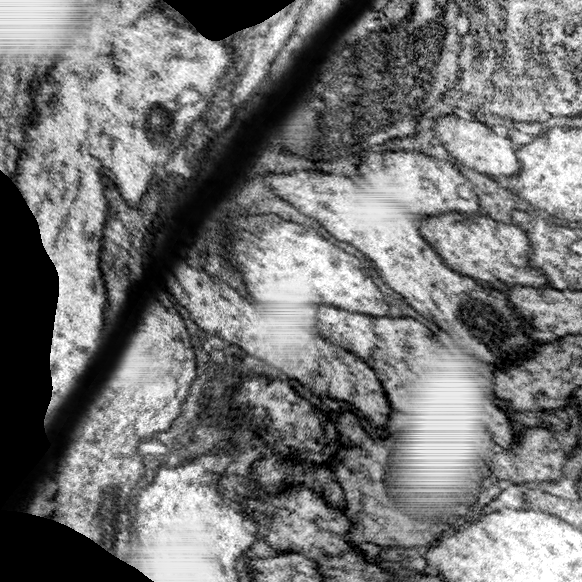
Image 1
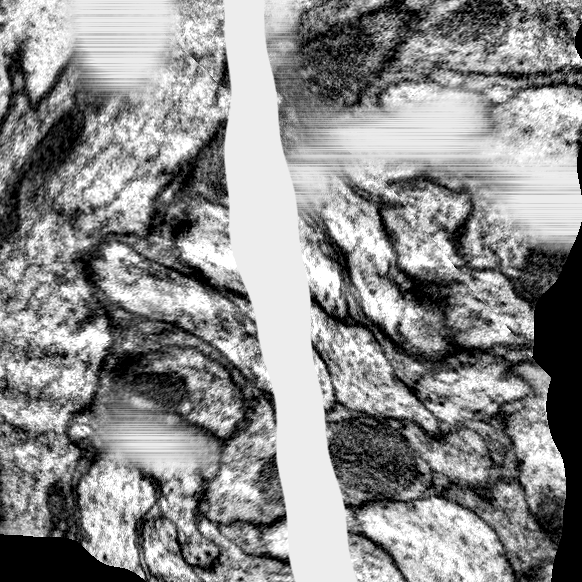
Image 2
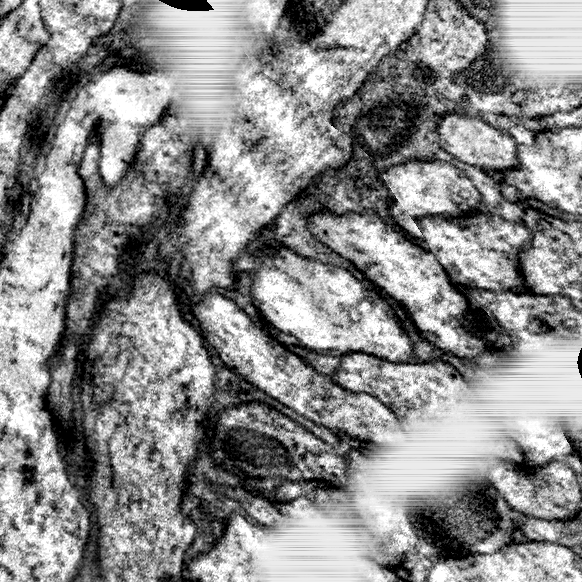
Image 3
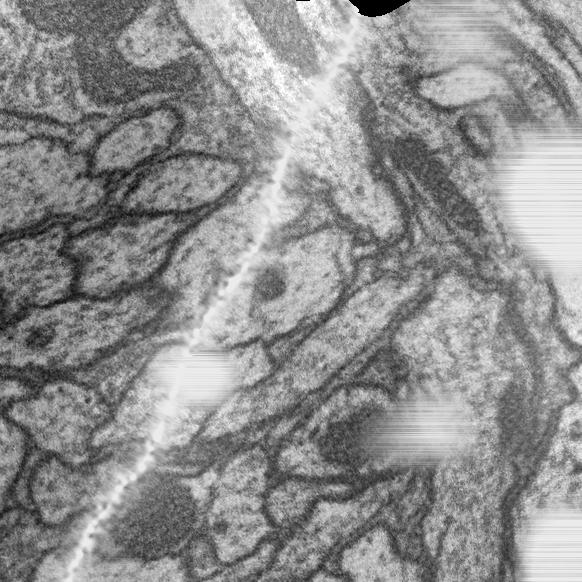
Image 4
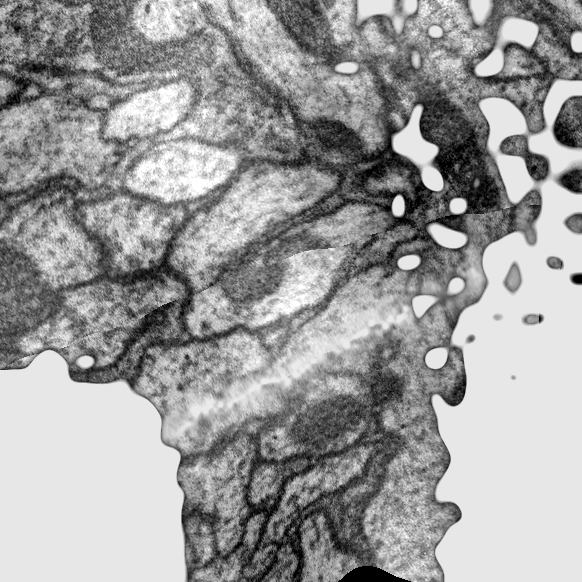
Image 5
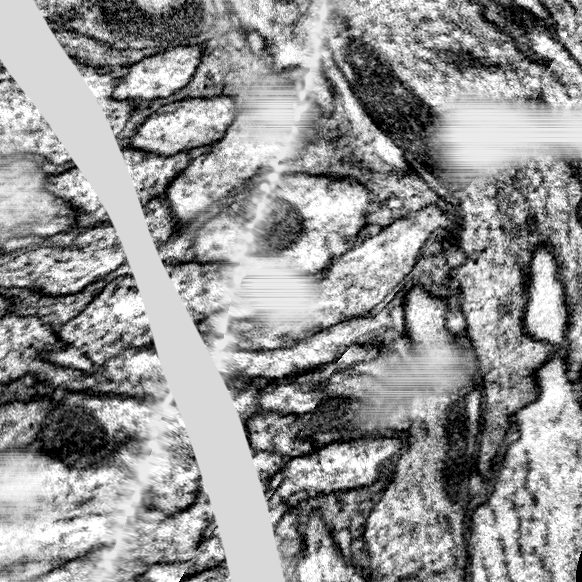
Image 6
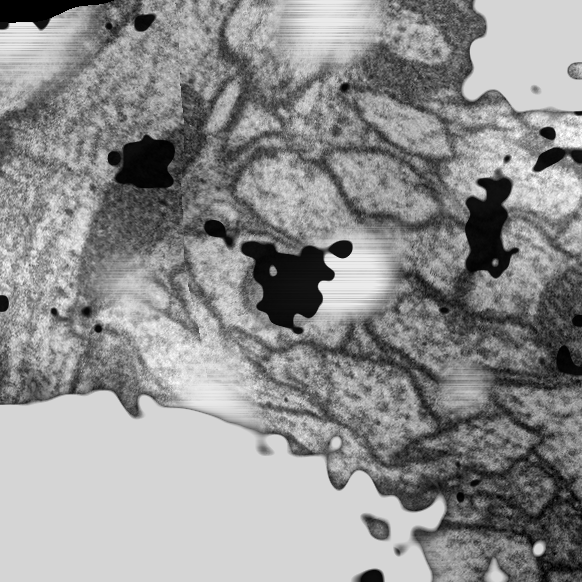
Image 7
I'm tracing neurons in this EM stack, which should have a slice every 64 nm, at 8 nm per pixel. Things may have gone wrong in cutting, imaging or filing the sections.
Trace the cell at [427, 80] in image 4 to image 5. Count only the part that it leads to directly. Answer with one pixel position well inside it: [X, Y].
[513, 62]

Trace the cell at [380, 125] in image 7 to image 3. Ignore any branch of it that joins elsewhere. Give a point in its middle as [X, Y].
[469, 139]

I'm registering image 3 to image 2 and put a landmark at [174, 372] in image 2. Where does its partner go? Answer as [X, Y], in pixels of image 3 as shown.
[267, 433]

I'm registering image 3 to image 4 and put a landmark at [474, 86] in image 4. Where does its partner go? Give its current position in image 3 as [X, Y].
[112, 99]

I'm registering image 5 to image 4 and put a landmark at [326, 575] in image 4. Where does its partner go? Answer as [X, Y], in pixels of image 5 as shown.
[283, 553]

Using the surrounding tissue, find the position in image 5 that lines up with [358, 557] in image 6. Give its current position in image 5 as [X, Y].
[354, 560]

